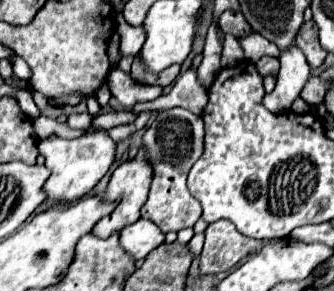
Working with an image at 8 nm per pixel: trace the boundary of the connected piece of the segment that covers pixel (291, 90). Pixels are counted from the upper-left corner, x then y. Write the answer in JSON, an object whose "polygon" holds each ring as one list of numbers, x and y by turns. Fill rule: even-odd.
{"polygon":[[295,44,281,52,279,62,281,70,277,76,277,86,263,98,263,104,269,108,269,112,289,112,293,100,299,98,299,92,303,90,311,70,303,52]]}

